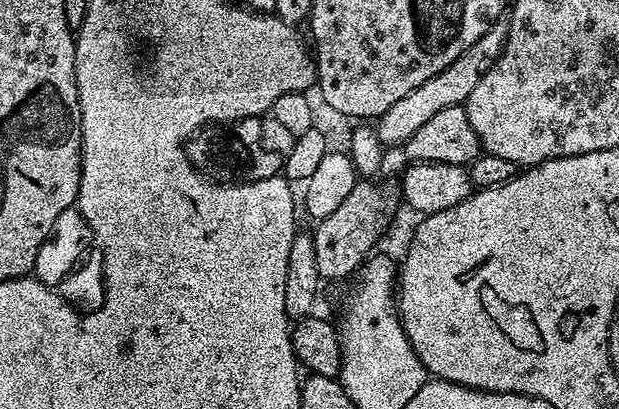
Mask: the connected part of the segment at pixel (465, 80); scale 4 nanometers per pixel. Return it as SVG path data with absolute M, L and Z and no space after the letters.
M503 20L495 21L490 31L486 31L486 35L478 39L478 43L466 47L466 51L462 51L462 55L458 55L458 59L454 59L450 67L438 71L434 79L426 79L422 87L414 87L414 91L410 91L410 95L406 95L403 99L398 99L398 103L394 103L390 111L375 118L374 128L381 143L385 147L392 147L392 145L403 147L410 139L410 135L414 135L414 131L424 126L433 115L438 115L438 111L446 111L446 107L463 105L470 91L474 91L474 86L482 79L482 75L486 75L486 71L490 71L490 67L494 67L494 63L502 55L507 38L507 24Z

